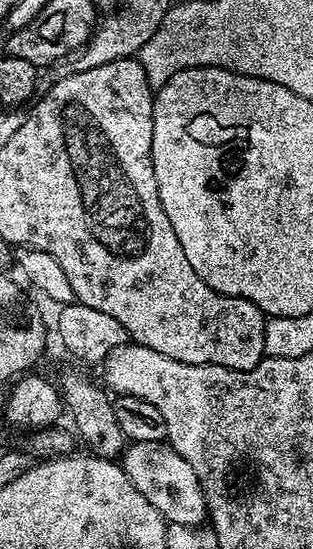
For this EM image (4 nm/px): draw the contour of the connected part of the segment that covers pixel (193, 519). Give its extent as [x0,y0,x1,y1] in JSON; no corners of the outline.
[122,441,208,526]

